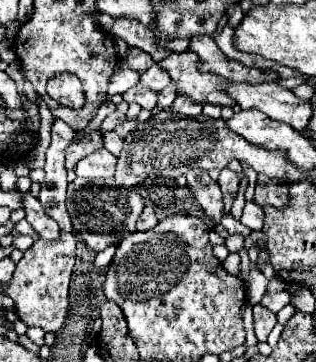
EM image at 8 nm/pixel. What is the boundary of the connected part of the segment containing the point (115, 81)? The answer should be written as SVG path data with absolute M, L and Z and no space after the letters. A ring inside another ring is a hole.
M120 62L110 77L108 95L123 94L139 82L140 76L140 73L133 71L126 64Z

